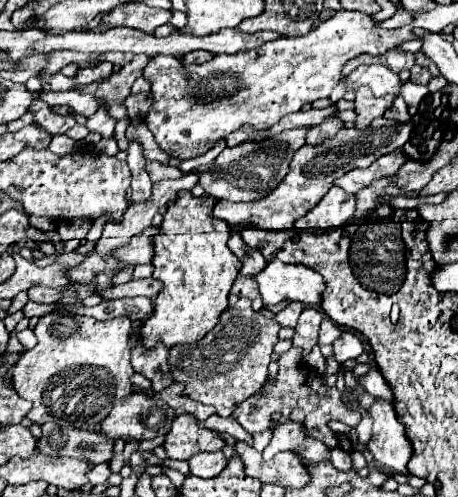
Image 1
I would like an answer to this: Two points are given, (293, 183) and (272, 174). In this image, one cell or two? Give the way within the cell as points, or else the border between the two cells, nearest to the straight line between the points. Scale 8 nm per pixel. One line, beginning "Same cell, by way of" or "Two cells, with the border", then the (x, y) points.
Two cells, with the border (244, 202), (261, 201), (270, 192), (273, 192), (286, 177), (286, 174), (288, 174), (294, 152), (304, 145)

